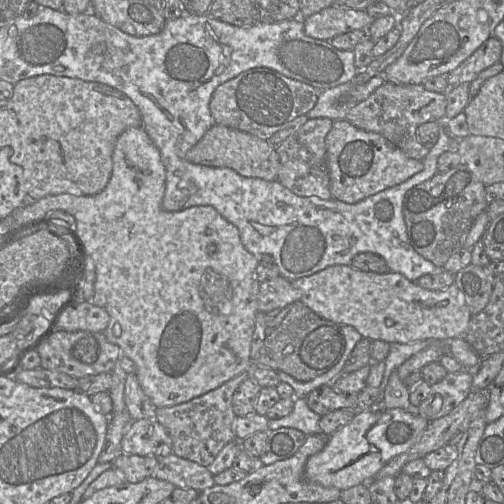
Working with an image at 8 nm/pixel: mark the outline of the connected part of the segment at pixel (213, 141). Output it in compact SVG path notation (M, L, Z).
M214 124L187 152L186 159L199 165L228 167L244 177L256 177L267 181L277 180L278 177L279 158L276 147L268 140L219 124Z

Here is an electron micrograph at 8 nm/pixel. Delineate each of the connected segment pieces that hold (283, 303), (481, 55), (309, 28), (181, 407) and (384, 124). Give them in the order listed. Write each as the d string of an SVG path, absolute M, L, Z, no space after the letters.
M279 275L260 283L258 310L264 313L268 313L273 310L280 310L284 307L291 306L300 299L301 291L293 286L292 281Z
M495 36L483 42L458 67L445 75L448 86L453 87L463 83L469 84L488 67L500 62L502 44Z
M332 5L303 19L307 36L329 41L354 30L367 29L374 18L364 10Z
M251 368L250 371L243 372L188 402L157 408L157 420L166 428L172 439L173 454L207 467L226 444L236 439L232 431L232 423L236 417L232 408L232 397L239 385L249 377Z
M385 81L368 98L358 103L346 115L346 120L355 127L368 132L375 132L410 158L423 161L429 153L417 139L417 128L426 122L436 122L446 113L447 99L445 94L427 90L422 84L396 84Z

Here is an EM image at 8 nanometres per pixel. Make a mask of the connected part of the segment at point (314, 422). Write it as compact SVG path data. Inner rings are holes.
M294 397L292 411L282 418L268 419L268 429L272 431L279 428L295 428L304 435L310 436L322 433L319 426L320 418L320 415L308 407L305 397Z

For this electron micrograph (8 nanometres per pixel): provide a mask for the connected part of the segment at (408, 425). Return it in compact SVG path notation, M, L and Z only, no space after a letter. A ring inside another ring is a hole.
M393 408L379 412L355 411L353 419L329 436L325 447L308 458L304 477L307 481L339 490L367 484L392 458L411 448L425 431L428 421L418 414Z

